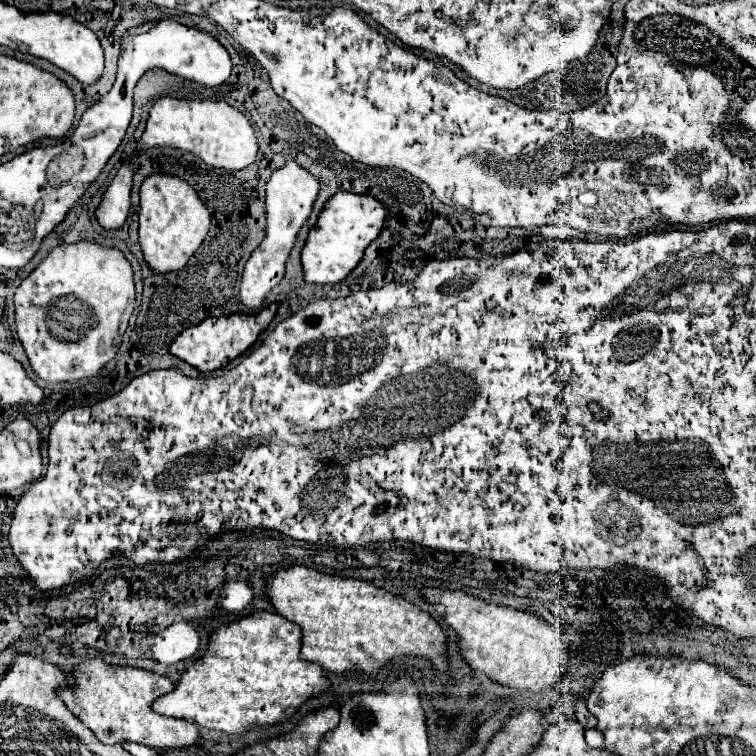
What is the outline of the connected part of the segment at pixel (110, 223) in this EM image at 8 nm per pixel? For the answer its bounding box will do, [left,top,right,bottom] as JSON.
[96,166,132,230]

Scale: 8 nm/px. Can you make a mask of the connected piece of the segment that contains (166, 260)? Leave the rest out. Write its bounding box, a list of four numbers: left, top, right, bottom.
[140,174,210,274]

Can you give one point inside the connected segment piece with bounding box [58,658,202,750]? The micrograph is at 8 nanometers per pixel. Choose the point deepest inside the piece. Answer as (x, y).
(115, 703)

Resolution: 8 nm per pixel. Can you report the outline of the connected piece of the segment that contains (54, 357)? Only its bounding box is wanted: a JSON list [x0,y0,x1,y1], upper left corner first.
[16,242,134,382]

